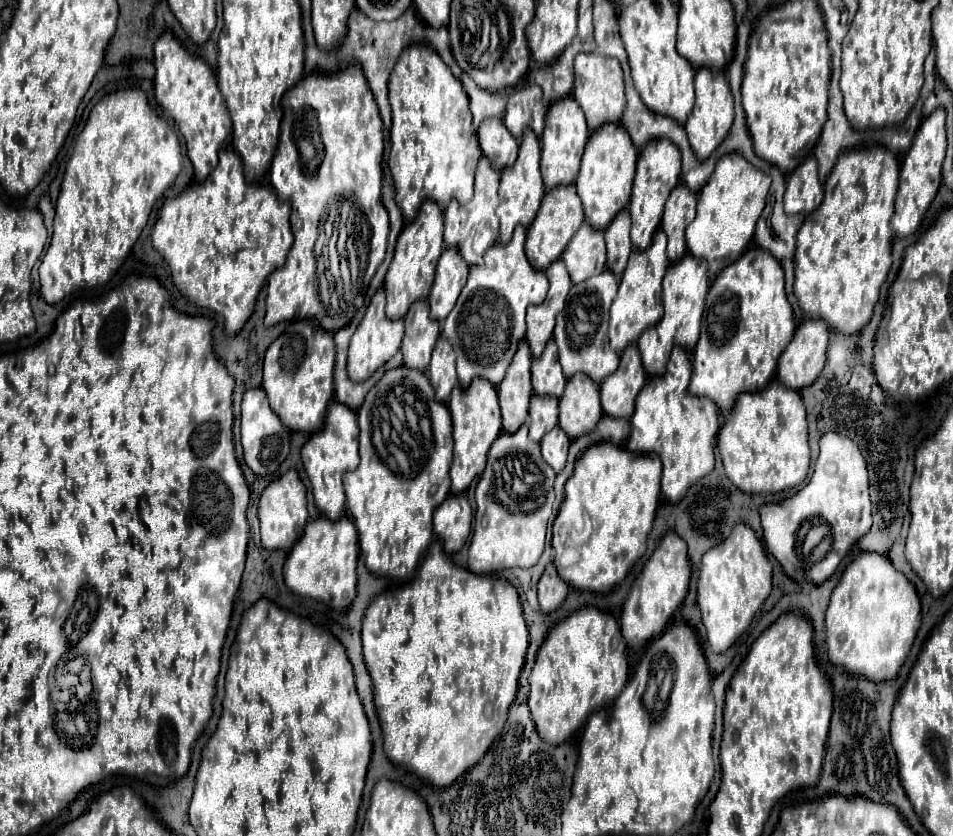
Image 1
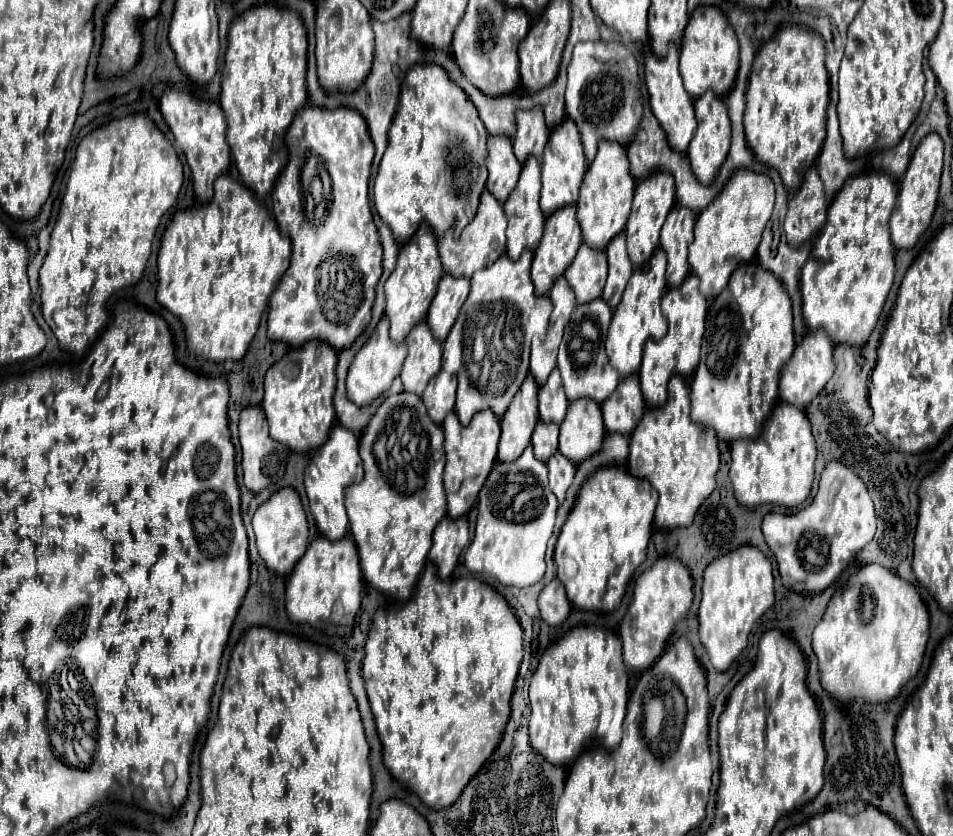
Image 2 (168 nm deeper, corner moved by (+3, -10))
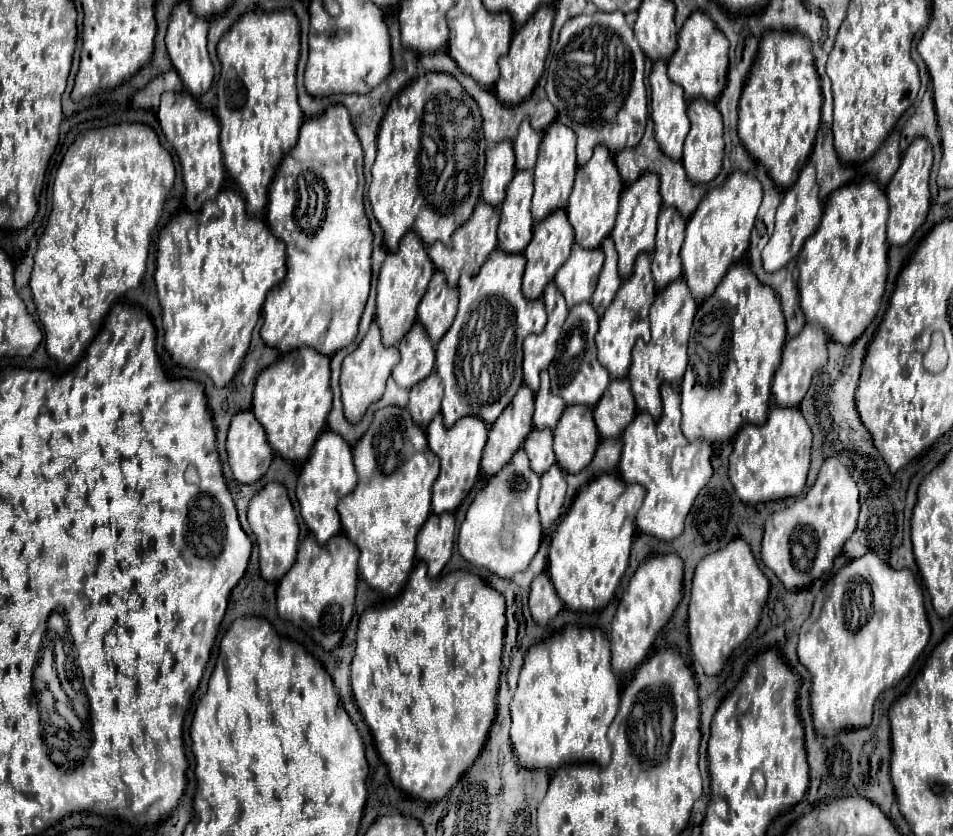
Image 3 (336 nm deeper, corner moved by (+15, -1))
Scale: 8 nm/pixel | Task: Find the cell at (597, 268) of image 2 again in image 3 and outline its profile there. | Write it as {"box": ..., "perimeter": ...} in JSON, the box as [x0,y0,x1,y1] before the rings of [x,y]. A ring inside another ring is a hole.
{"box":[554,244,604,308],"perimeter":[[[574,244],[568,264],[564,264],[560,272],[556,272],[554,280],[556,288],[560,288],[562,296],[566,298],[568,308],[574,308],[576,304],[582,302],[590,302],[602,264],[604,264],[604,252],[584,250],[578,244]]]}

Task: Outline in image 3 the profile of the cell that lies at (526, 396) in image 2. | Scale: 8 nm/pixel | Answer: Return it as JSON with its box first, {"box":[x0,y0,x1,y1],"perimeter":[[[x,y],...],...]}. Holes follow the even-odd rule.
{"box":[480,384,534,476],"perimeter":[[[524,384],[514,396],[512,404],[502,412],[502,416],[492,424],[488,442],[482,454],[480,472],[482,476],[496,476],[508,460],[520,450],[532,430],[534,412],[534,392]]]}

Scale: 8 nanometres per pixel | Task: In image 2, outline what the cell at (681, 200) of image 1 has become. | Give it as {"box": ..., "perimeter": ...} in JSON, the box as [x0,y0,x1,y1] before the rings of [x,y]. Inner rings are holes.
{"box":[660,207,696,287],"perimeter":[[[672,207],[660,233],[660,247],[668,255],[666,267],[666,281],[670,287],[680,285],[688,275],[688,261],[686,251],[688,245],[694,241],[694,223],[696,215],[684,207]]]}

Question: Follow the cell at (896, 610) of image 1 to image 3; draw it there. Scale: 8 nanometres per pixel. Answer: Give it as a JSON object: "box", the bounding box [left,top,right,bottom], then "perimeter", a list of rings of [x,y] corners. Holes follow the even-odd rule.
{"box":[798,552,930,736],"perimeter":[[[870,552],[852,560],[818,592],[808,622],[802,624],[798,660],[812,674],[810,708],[818,736],[834,736],[844,728],[864,728],[872,722],[878,696],[898,684],[922,654],[930,638],[922,590],[910,570],[894,570]]]}

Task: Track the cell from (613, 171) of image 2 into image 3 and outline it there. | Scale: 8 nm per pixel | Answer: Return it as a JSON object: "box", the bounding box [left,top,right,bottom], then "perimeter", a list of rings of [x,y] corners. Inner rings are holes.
{"box":[566,146,624,250],"perimeter":[[[596,146],[590,162],[586,166],[580,166],[576,172],[576,184],[570,194],[568,210],[566,210],[568,220],[572,220],[572,228],[576,232],[578,246],[582,246],[586,250],[594,250],[594,248],[602,246],[604,238],[614,228],[614,220],[616,220],[616,212],[618,212],[618,198],[622,194],[622,188],[624,188],[624,184],[620,180],[620,174],[616,172],[612,154],[604,146]]]}

